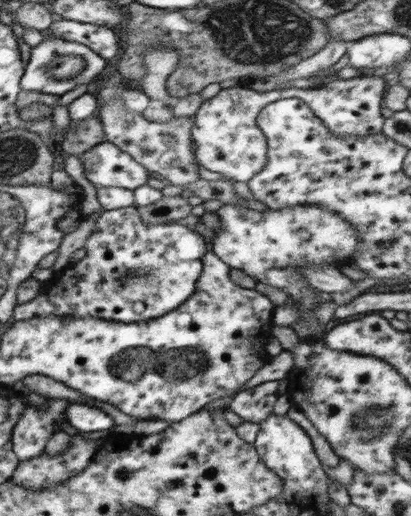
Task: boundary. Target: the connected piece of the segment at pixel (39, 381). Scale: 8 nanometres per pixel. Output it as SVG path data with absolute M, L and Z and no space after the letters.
M30 374L23 378L22 381L31 391L44 395L47 399L51 397L67 399L70 404L87 404L85 401L95 400L95 398L90 398L90 396L42 374Z

